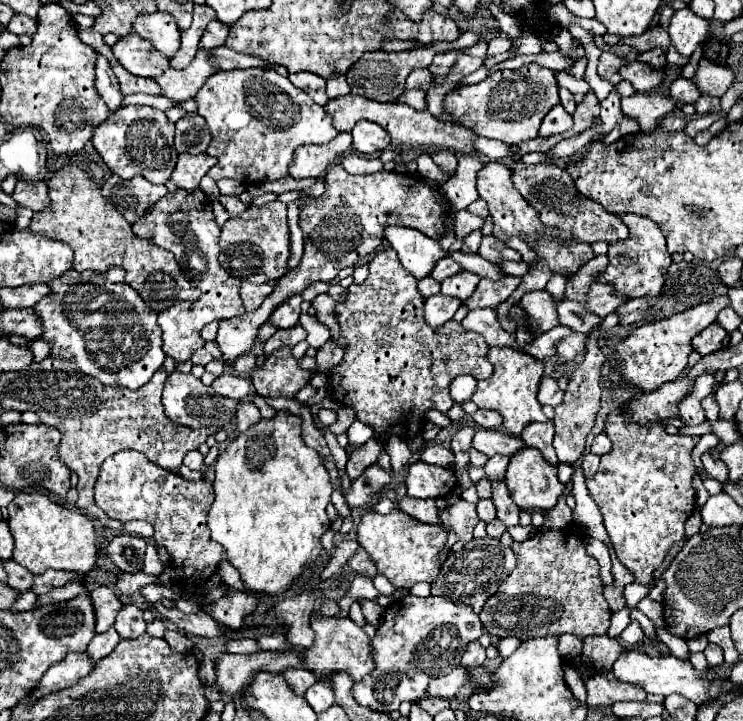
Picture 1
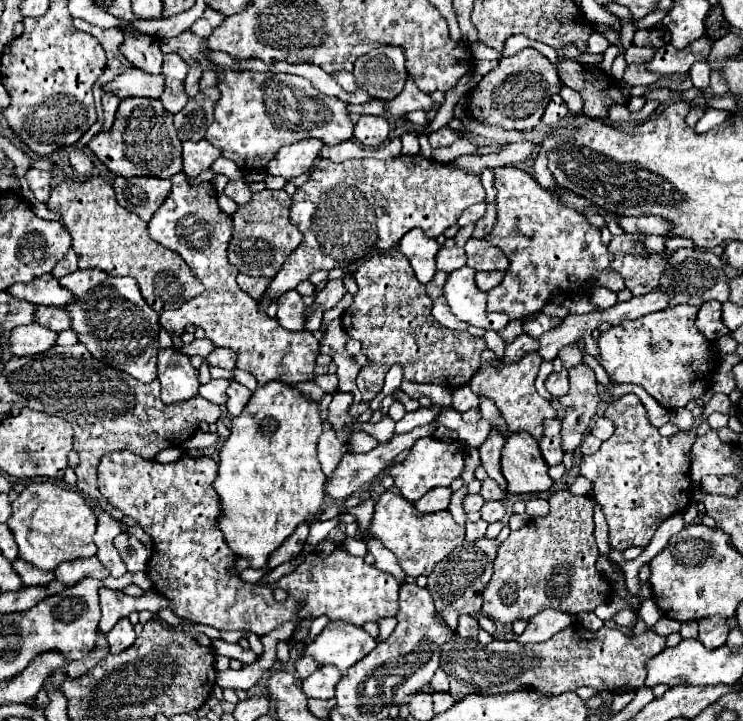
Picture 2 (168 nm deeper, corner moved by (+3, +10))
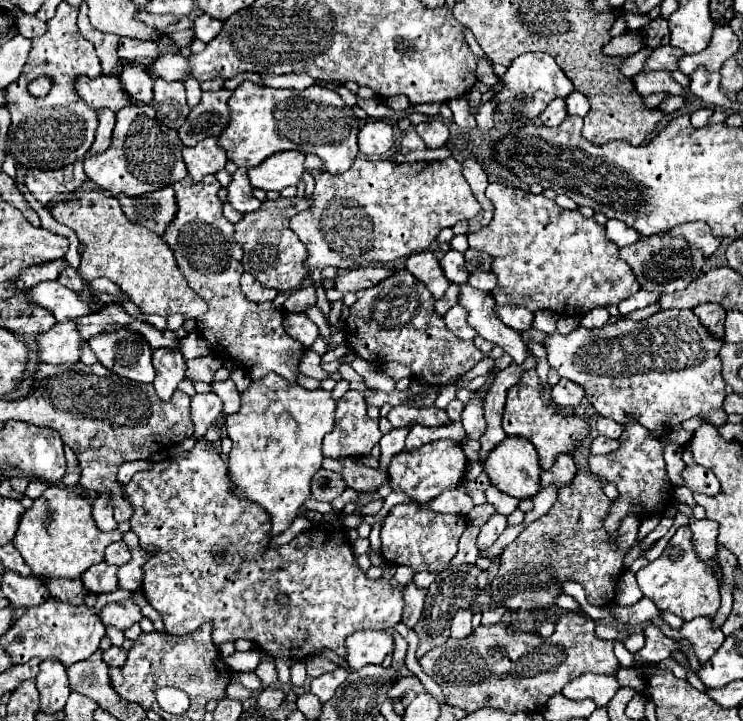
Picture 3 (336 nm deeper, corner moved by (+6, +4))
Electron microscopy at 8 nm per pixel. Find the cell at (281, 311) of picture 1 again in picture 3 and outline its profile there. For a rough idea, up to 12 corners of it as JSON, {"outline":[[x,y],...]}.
{"outline":[[287,312],[283,328],[311,348],[319,328],[305,312]]}

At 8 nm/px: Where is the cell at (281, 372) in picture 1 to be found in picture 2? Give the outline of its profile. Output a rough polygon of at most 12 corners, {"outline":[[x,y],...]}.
{"outline":[[184,172],[148,222],[204,292],[160,324],[200,326],[258,384],[314,380],[320,344],[240,290],[232,218]]}

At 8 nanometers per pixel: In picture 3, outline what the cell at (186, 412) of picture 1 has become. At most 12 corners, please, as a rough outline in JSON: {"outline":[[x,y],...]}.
{"outline":[[179,350],[153,352],[155,390],[167,402],[185,380]]}

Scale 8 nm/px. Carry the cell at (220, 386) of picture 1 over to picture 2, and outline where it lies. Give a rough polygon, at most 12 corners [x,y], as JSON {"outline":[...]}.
{"outline":[[210,380],[198,394],[218,406],[226,404],[230,380]]}

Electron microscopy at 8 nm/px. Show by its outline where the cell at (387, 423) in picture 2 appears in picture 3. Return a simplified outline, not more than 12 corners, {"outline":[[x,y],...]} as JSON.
{"outline":[[347,390],[323,456],[367,456],[381,440],[363,394]]}

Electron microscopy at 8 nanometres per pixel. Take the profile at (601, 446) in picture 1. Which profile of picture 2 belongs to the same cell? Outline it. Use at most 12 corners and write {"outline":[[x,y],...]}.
{"outline":[[596,418],[592,432],[600,440],[608,440],[614,424],[608,418]]}

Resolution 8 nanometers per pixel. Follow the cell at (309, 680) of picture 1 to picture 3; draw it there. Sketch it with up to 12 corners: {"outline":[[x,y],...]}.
{"outline":[[307,658],[307,674],[317,678],[337,668],[335,662],[319,658]]}

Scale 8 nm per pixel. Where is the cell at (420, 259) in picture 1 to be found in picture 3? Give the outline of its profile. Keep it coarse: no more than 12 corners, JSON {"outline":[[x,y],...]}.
{"outline":[[429,250],[411,252],[405,268],[427,286],[435,300],[449,280]]}

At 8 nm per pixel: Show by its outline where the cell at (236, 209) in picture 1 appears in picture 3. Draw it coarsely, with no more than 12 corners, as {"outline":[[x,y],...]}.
{"outline":[[237,168],[227,190],[229,204],[241,214],[261,202],[251,194],[247,170]]}

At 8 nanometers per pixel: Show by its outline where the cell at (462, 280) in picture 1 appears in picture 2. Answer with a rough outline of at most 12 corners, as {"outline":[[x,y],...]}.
{"outline":[[454,270],[444,286],[452,312],[484,330],[504,330],[504,312],[488,312],[474,270]]}

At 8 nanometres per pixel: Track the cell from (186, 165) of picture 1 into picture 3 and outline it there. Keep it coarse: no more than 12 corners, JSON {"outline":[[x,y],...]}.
{"outline":[[217,138],[183,148],[189,176],[197,182],[223,170],[227,156]]}

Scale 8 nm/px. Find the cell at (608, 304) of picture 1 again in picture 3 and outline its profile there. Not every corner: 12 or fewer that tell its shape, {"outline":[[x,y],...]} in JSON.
{"outline":[[683,240],[621,248],[643,290],[671,294],[701,274],[705,256]]}

